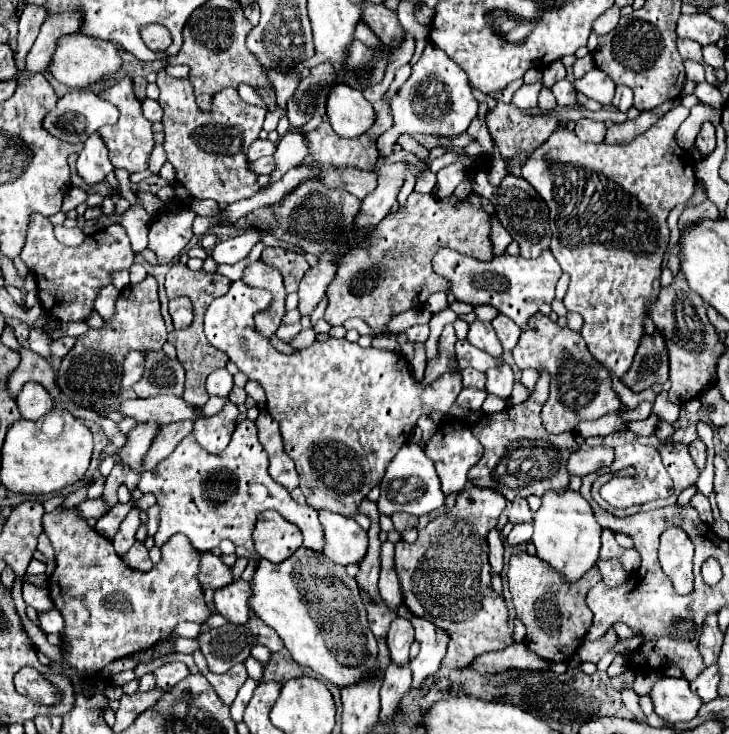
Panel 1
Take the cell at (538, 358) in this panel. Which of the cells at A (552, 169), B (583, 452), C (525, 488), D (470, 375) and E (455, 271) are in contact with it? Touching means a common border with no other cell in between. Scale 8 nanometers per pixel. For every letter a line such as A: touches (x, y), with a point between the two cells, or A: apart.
A: touches (591, 353)
B: apart
C: touches (543, 406)
D: apart
E: touches (529, 318)

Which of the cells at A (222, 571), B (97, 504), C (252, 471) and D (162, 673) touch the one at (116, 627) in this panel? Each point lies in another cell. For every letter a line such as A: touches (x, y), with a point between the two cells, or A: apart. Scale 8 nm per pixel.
A: touches (197, 573)
B: touches (81, 513)
C: touches (187, 539)
D: apart

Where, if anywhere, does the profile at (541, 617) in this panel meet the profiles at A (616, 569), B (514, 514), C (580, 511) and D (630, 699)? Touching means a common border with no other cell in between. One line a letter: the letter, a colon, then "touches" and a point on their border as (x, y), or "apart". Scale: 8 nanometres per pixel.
A: touches (599, 572)
B: apart
C: touches (560, 573)
D: apart

